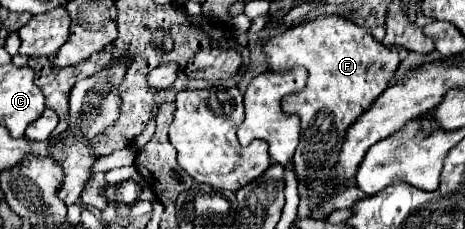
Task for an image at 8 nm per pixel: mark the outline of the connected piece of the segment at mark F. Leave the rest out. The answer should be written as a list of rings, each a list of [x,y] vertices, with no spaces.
[[[319,16],[311,22],[299,24],[279,36],[273,36],[265,44],[265,54],[271,62],[271,70],[291,70],[295,66],[303,66],[307,70],[307,86],[303,92],[287,96],[283,100],[283,112],[285,114],[295,114],[301,120],[301,142],[297,146],[297,152],[291,160],[291,166],[297,174],[299,184],[305,184],[307,190],[319,196],[317,206],[327,202],[331,198],[331,190],[335,188],[335,178],[333,178],[333,168],[337,164],[337,156],[341,152],[345,132],[347,128],[383,94],[383,90],[389,86],[393,80],[393,72],[397,72],[401,58],[399,52],[389,52],[381,42],[377,42],[371,32],[365,28],[341,18],[341,16]]]

